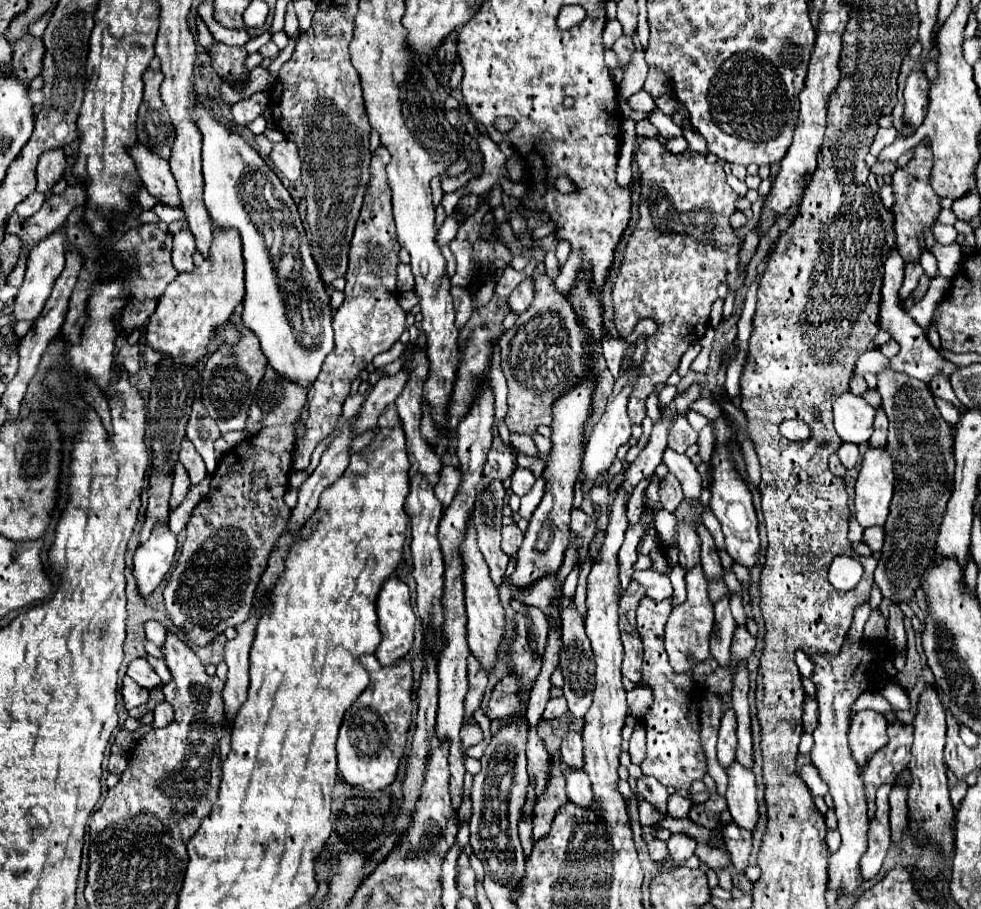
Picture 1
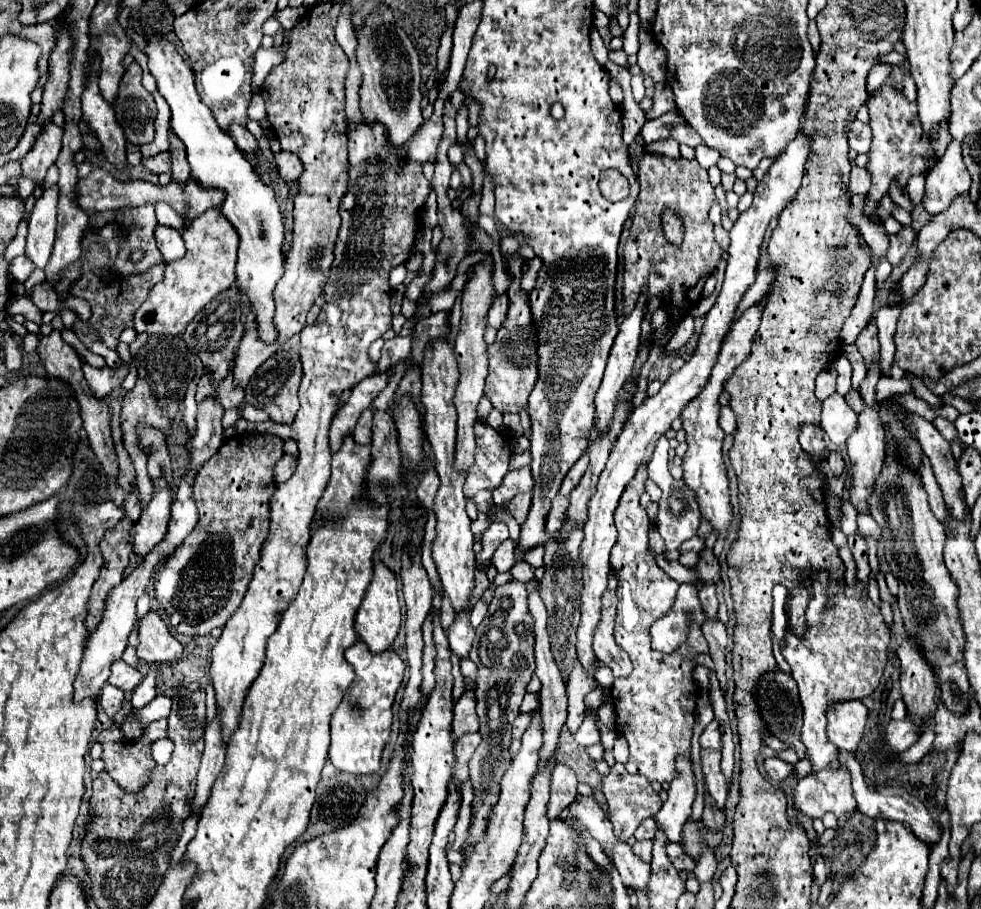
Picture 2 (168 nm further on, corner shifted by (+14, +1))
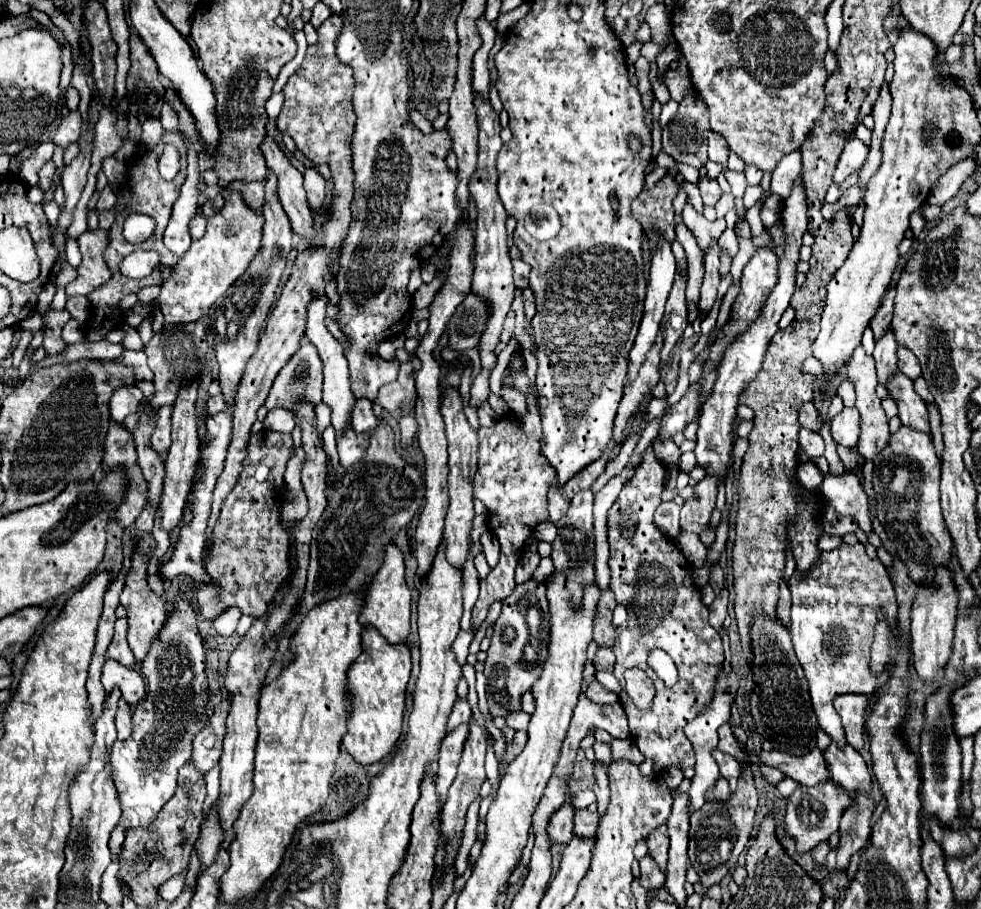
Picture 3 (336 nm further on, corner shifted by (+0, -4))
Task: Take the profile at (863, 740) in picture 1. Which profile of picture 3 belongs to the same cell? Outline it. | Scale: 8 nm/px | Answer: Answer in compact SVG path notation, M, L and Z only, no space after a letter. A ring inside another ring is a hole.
M837 695L835 711L843 719L843 729L847 743L853 745L857 751L861 751L865 743L865 711L867 711L867 695Z

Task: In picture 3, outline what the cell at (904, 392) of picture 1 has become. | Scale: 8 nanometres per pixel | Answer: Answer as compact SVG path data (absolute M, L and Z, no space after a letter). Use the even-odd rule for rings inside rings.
M889 287L887 289L887 295L883 297L883 301L879 305L879 311L871 319L871 325L869 327L873 329L875 339L879 339L879 335L883 335L883 331L891 323L891 317L893 317L893 297L895 297L895 287Z

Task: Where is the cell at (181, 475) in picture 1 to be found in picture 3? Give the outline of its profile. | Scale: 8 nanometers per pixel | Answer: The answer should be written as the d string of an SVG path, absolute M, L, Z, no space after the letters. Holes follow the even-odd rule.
M169 405L159 407L157 427L155 427L153 437L151 437L151 445L161 457L167 455L167 447L171 445L171 413L173 413L173 407L169 407Z

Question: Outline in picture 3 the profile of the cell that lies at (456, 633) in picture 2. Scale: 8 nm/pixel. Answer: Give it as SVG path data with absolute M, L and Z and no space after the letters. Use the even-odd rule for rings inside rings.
M525 371L523 373L515 373L513 375L513 387L525 395L527 399L527 413L521 415L521 413L507 413L503 417L499 417L491 427L479 427L477 435L479 435L479 471L475 475L475 497L483 501L483 505L487 507L489 511L489 531L499 539L499 545L501 545L501 559L497 563L495 569L491 569L491 573L481 579L481 593L479 593L479 599L473 607L473 629L481 627L481 623L485 621L487 617L487 611L489 607L495 603L495 601L503 601L507 599L513 589L515 589L515 567L519 563L519 557L525 549L525 541L533 535L535 527L543 521L549 519L549 511L547 511L547 491L549 487L557 487L559 489L559 483L557 483L557 473L555 469L551 467L551 463L541 455L541 445L539 445L539 439L541 439L541 417L539 417L539 411L537 411L537 391L535 387L529 383Z

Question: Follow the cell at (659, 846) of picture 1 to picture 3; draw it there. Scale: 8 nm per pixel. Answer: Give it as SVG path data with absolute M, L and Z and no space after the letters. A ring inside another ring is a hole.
M649 855L641 859L641 877L639 877L639 883L647 891L661 889L663 883L665 883L665 875L659 871L659 867L655 867L655 861Z

